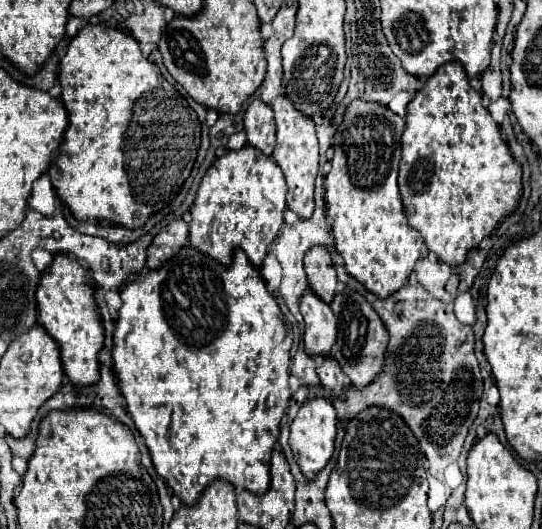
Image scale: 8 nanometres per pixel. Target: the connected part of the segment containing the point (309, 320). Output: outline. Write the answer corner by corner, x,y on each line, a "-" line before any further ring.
307,290
301,298
301,314
305,320
305,352
309,356
331,356
337,338
337,318
329,304
321,302
321,298

